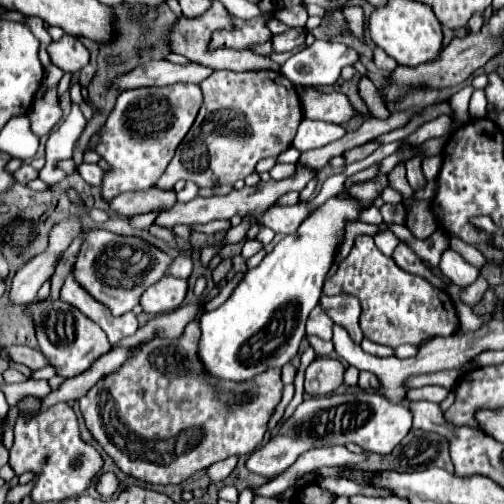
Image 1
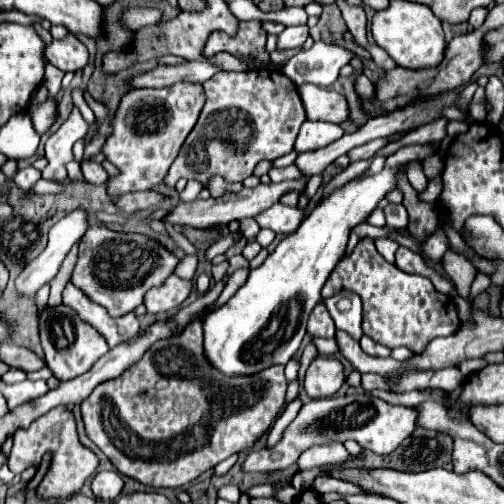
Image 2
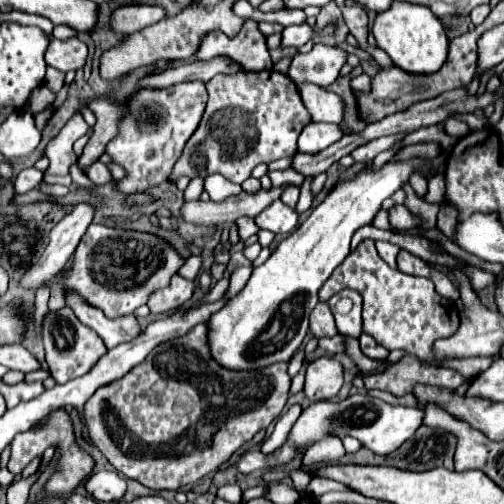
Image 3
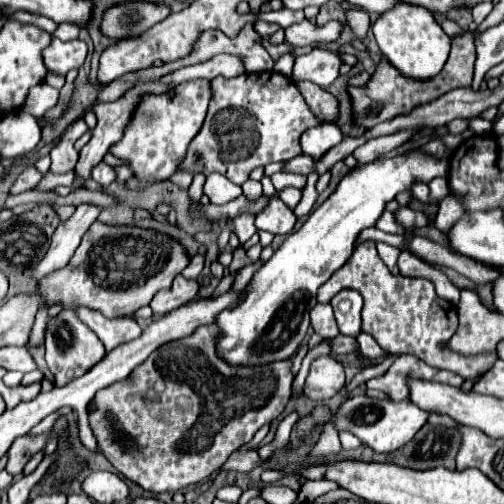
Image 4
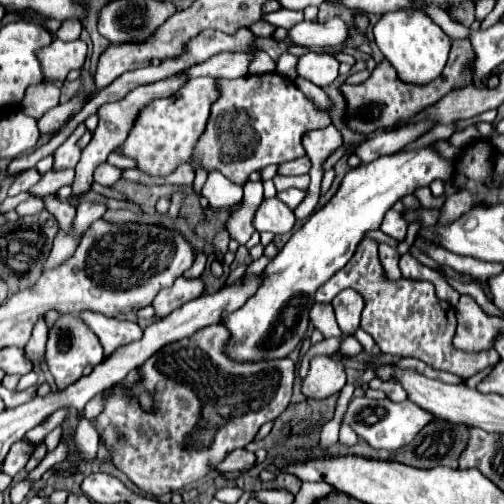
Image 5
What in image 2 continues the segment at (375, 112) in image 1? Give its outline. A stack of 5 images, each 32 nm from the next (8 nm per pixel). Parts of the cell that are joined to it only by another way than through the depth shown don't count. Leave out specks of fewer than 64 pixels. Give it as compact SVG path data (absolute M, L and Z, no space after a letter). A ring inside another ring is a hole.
M360 74L358 78L356 78L356 92L358 92L358 96L360 98L364 98L364 100L368 100L368 98L374 98L374 84L364 76L364 74Z

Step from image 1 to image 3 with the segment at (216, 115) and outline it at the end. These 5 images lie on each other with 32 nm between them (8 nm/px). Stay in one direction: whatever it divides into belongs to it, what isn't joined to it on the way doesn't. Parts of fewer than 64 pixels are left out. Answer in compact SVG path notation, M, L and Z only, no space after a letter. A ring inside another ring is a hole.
M264 70L264 72L234 72L232 76L214 76L206 82L208 92L208 104L204 110L204 116L196 128L196 132L190 136L188 144L184 146L184 152L176 160L172 174L168 178L170 184L174 184L180 176L188 178L208 178L210 174L222 174L226 180L242 184L252 170L260 162L274 162L284 156L296 154L296 140L302 132L302 126L310 122L310 114L302 104L298 86L288 80L286 74L276 70Z

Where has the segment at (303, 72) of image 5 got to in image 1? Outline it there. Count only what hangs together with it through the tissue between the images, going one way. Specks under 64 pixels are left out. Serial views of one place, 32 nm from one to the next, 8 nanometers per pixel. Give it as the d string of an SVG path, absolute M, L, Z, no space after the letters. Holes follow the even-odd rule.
M314 40L308 48L296 52L280 72L296 86L330 86L340 78L344 66L358 62L354 48L342 42Z

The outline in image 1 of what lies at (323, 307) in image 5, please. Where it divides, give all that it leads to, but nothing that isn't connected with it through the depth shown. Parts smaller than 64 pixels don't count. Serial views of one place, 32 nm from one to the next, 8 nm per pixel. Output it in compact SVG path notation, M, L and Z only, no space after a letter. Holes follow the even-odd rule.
M316 306L308 318L306 330L322 340L330 340L332 338L332 320L326 316L326 312L320 306Z

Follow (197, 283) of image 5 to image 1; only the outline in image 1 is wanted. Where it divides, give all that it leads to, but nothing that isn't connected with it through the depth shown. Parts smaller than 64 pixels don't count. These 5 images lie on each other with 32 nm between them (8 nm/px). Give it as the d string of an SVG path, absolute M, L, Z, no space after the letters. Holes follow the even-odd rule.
M166 276L144 292L144 296L140 298L140 306L146 314L164 314L176 310L186 296L186 288L186 280Z

